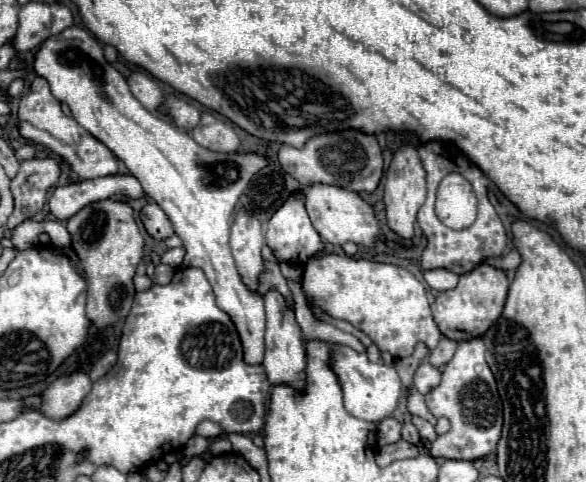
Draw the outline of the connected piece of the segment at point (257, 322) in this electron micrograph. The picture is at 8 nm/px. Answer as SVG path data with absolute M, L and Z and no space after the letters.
M71 26L47 38L35 56L33 68L49 82L51 94L71 108L73 118L101 140L141 182L145 194L163 208L187 250L183 264L205 272L213 286L217 306L225 310L237 326L245 362L261 364L265 352L265 306L263 298L243 284L235 268L229 248L229 220L249 180L267 164L265 158L257 154L211 152L199 146L191 134L177 130L145 110L131 94L127 80L105 62L101 42L79 26Z

